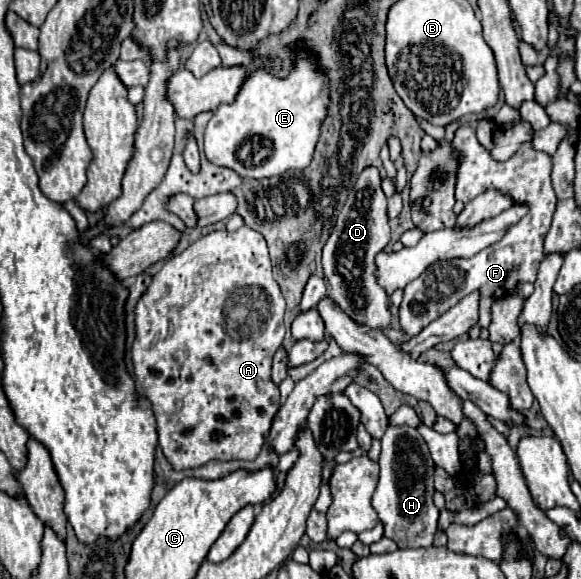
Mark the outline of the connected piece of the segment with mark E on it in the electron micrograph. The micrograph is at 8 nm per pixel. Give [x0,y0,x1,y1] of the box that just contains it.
[205,53,329,179]

